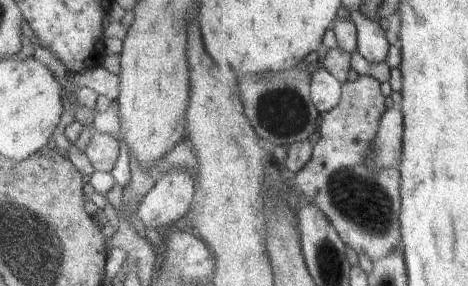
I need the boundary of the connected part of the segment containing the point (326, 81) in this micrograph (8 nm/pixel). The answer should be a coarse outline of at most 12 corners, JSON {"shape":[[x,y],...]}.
{"shape":[[325,63],[314,72],[312,97],[322,115],[343,100],[343,83]]}

